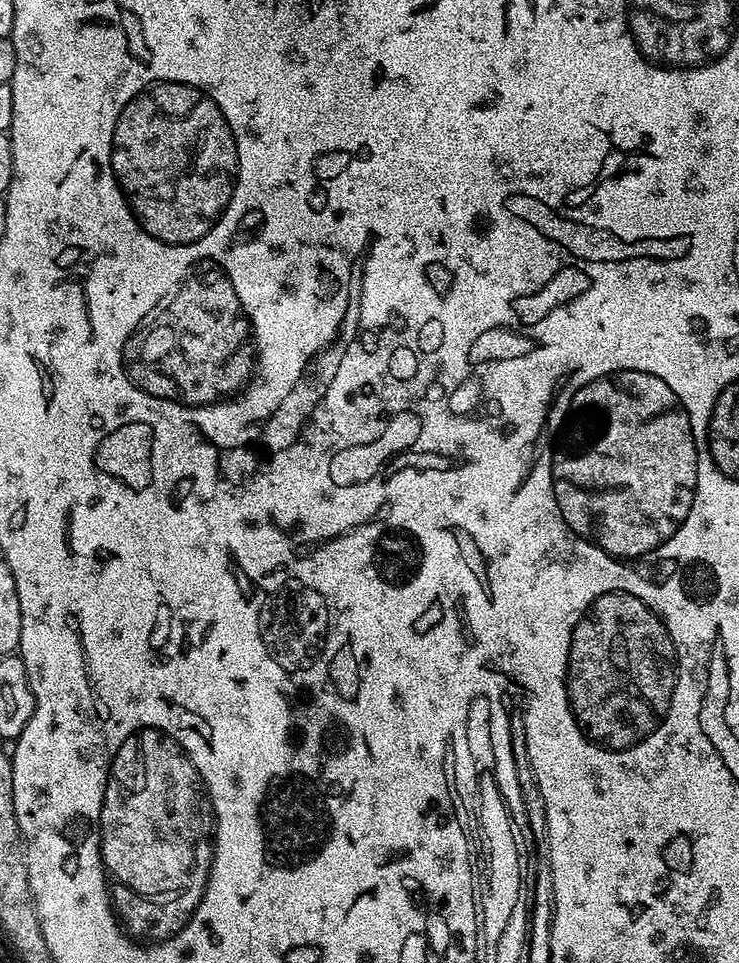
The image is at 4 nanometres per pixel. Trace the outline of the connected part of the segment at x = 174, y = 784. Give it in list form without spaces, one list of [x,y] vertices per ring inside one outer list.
[[[142,726],[114,754],[100,815],[100,857],[110,885],[112,911],[129,936],[144,942],[166,940],[192,917],[212,869],[213,802],[212,784],[204,780],[200,764],[184,748],[184,740],[172,736],[168,728]]]

